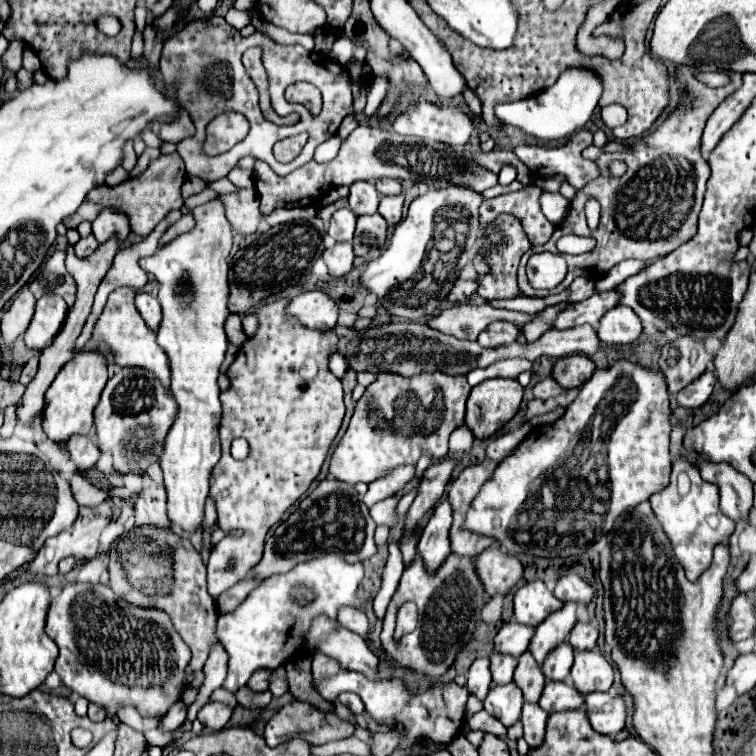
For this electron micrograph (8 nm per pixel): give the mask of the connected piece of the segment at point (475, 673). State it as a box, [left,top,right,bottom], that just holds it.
[466,658,492,700]

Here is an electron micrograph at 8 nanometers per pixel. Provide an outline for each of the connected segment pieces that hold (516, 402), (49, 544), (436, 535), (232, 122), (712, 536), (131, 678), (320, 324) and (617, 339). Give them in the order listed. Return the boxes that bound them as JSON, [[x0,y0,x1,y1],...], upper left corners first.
[[466,380,524,438],[30,502,114,576],[418,498,452,572],[204,112,248,156],[650,456,734,582],[46,584,190,716],[284,290,338,332],[598,306,640,346]]

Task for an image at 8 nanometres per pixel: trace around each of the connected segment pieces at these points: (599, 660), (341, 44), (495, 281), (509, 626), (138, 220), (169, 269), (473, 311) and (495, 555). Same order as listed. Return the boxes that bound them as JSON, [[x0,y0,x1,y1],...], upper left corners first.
[[570,648,614,696],[330,40,354,64],[478,216,530,300],[494,622,534,658],[64,154,186,238],[140,200,232,534],[430,304,534,340],[478,548,522,596]]

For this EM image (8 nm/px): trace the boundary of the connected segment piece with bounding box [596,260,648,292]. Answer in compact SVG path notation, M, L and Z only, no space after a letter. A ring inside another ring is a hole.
M624 260L624 262L616 264L604 278L600 278L600 280L596 282L596 286L600 288L600 292L602 292L602 288L604 288L604 290L614 288L614 286L620 284L622 280L626 280L626 278L632 276L632 274L638 274L638 272L644 270L644 268L648 268L648 262L642 262L642 260Z

